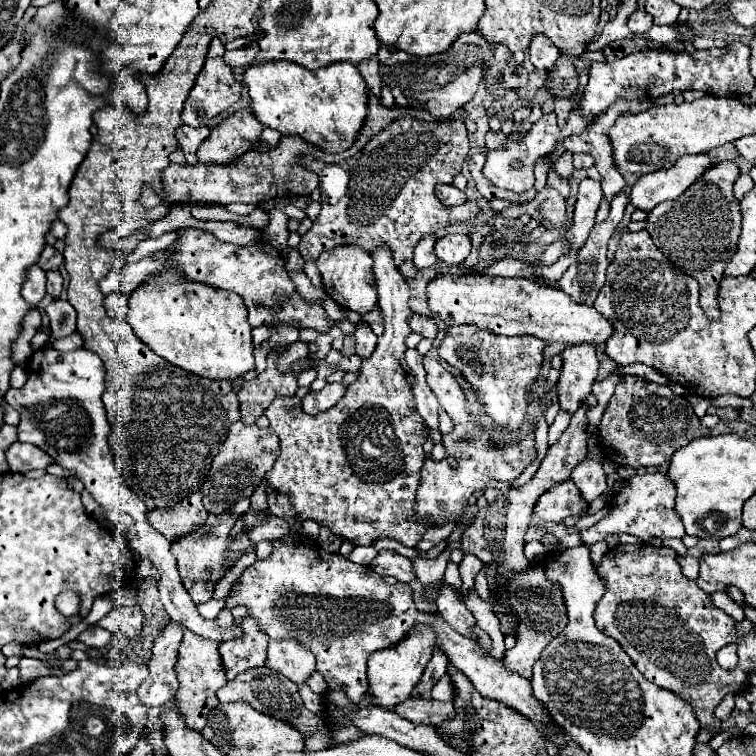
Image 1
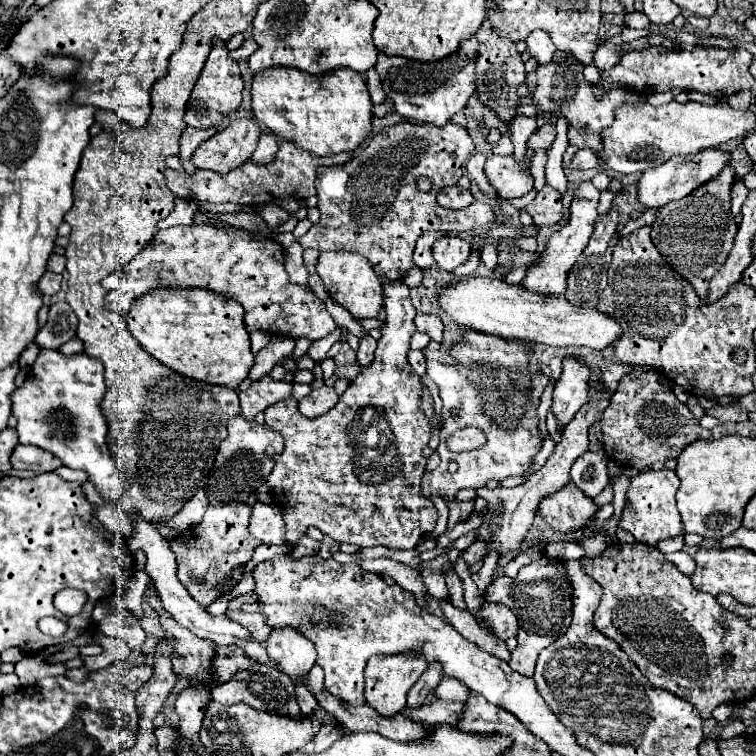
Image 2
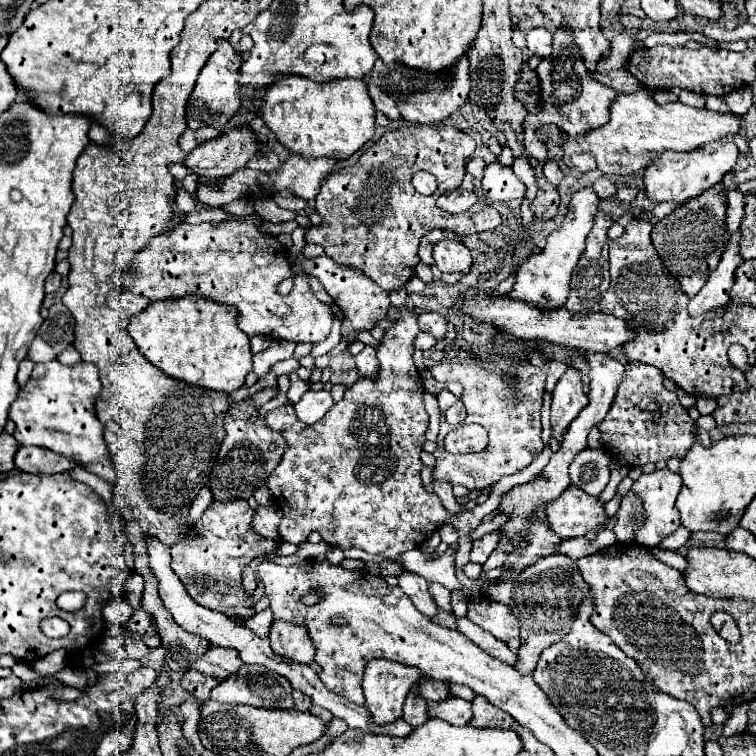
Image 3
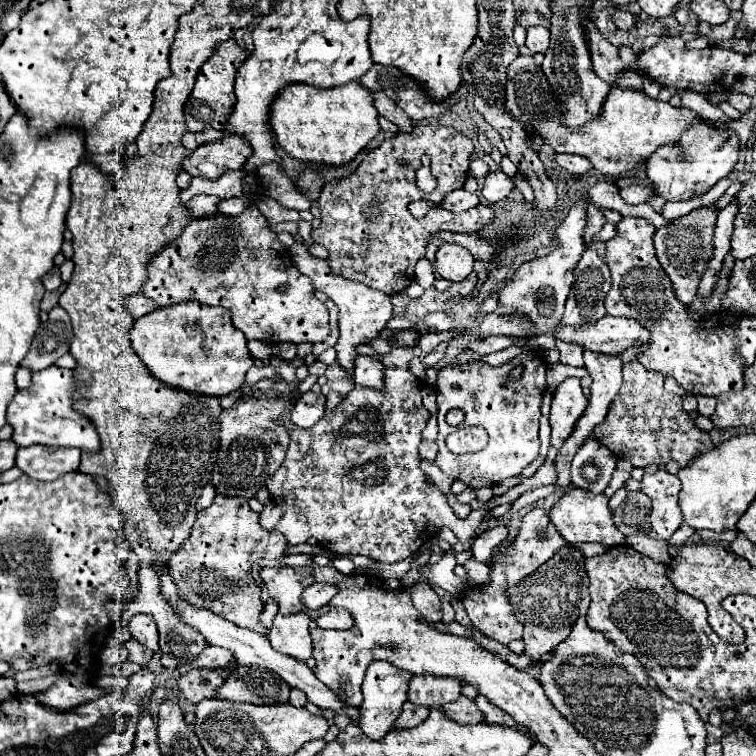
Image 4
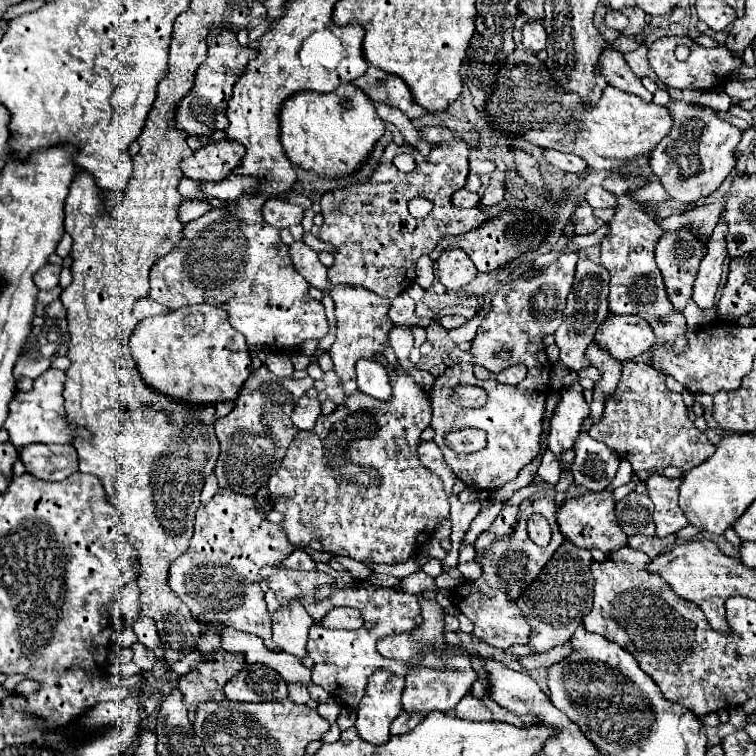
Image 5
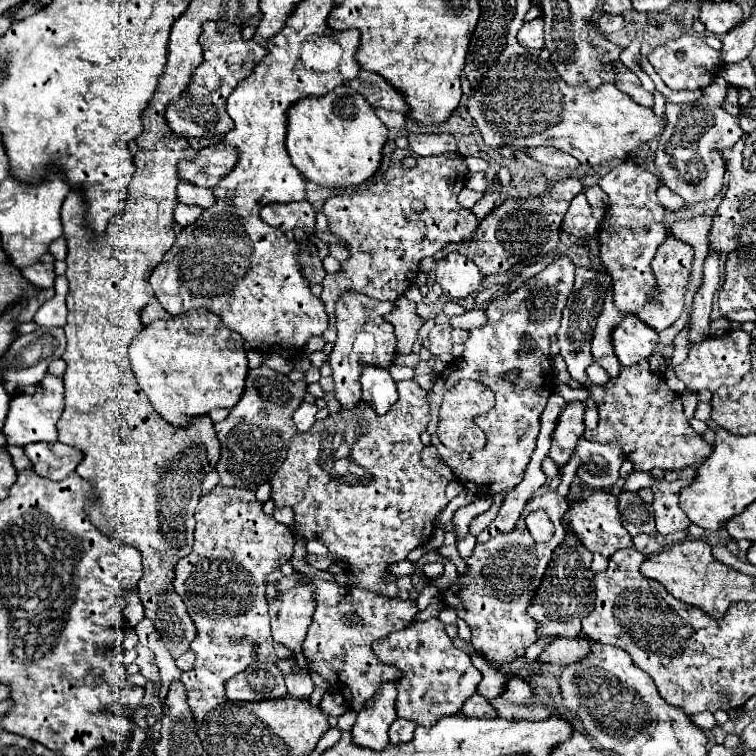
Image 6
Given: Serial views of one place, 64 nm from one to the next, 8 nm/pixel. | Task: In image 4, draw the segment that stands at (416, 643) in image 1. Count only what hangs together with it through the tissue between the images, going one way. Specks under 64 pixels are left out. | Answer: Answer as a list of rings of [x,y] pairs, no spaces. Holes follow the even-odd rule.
[[[376,662],[368,668],[364,684],[362,684],[362,694],[364,702],[360,704],[360,720],[358,726],[370,740],[382,740],[390,730],[392,724],[396,722],[396,716],[400,716],[400,708],[406,702],[406,690],[408,690],[408,680],[412,674],[394,668],[392,664],[386,662]]]

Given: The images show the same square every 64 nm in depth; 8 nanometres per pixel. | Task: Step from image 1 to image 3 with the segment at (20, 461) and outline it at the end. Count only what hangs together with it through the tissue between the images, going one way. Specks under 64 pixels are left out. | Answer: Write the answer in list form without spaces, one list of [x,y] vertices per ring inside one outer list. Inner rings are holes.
[[[20,446],[14,462],[16,462],[16,468],[20,472],[42,474],[42,476],[68,472],[68,470],[78,466],[78,462],[72,460],[70,456],[62,456],[62,454],[50,452],[48,448],[40,448],[40,446],[32,446],[32,448]]]

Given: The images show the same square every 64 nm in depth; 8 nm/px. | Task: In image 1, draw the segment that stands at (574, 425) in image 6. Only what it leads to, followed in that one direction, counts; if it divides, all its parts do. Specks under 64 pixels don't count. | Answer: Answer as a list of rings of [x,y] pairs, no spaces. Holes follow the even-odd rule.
[[[588,344],[570,346],[562,352],[562,362],[562,374],[556,382],[558,404],[564,412],[574,414],[592,392],[592,382],[598,374],[596,350],[588,348]]]

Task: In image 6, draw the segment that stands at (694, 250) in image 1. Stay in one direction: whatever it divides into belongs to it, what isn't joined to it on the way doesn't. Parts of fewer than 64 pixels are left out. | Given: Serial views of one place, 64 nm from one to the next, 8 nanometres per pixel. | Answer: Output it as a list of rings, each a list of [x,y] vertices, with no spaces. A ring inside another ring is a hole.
[[[668,236],[668,240],[658,248],[658,252],[652,260],[652,272],[656,276],[656,292],[650,296],[650,300],[642,308],[638,308],[634,312],[634,316],[640,318],[650,328],[654,328],[656,332],[662,332],[672,322],[676,322],[684,310],[684,292],[686,292],[686,284],[690,278],[692,258],[694,258],[694,250],[690,244],[684,244],[684,242]]]

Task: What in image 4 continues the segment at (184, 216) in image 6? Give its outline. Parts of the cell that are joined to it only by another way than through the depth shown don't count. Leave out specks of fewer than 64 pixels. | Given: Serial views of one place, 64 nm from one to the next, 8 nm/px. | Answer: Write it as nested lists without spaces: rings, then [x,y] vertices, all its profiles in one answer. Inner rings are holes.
[[[200,194],[200,196],[194,196],[190,200],[190,216],[194,218],[202,218],[206,214],[212,214],[216,212],[216,204],[220,200],[216,196],[206,196],[206,194]]]

